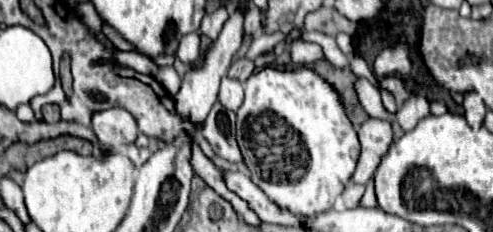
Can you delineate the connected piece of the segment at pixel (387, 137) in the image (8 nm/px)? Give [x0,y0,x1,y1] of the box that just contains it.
[351,119,393,185]

